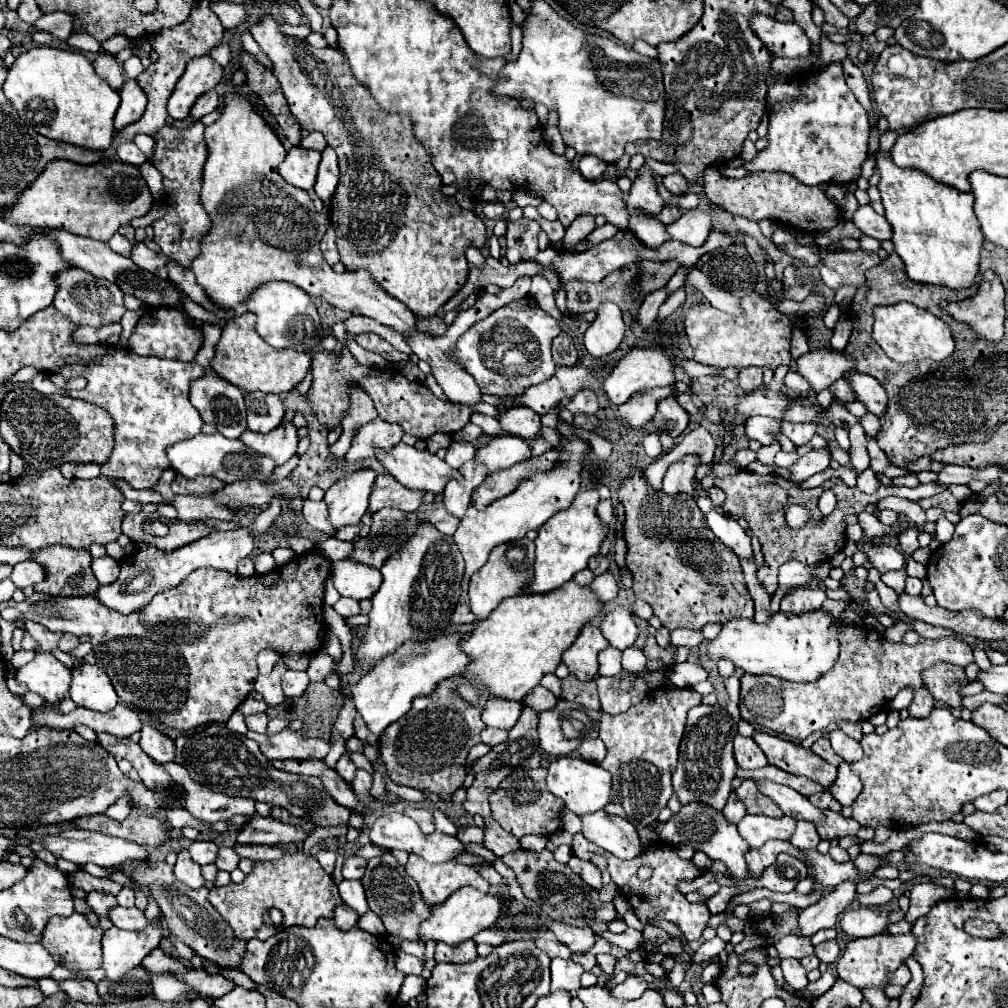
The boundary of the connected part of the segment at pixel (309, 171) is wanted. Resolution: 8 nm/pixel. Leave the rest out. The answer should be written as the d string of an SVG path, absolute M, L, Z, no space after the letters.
M293 147L287 153L285 161L279 165L279 173L293 187L309 191L315 185L319 159L321 159L319 151L311 151L311 149L303 149L303 147Z

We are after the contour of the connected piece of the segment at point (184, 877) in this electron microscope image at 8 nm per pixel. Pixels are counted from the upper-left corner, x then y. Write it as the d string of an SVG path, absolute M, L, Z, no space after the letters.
M187 849L179 851L177 863L175 863L175 877L179 881L183 881L185 885L189 885L191 889L199 889L205 885L205 879L201 875L201 867L191 859Z

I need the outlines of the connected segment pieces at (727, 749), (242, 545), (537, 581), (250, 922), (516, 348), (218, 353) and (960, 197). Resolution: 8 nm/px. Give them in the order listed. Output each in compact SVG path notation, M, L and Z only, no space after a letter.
M735 667L735 673L731 677L725 677L725 687L729 689L729 705L721 707L693 707L687 715L685 735L679 749L679 765L673 773L673 791L679 797L681 805L697 801L715 807L721 811L725 807L725 801L731 793L731 779L735 777L737 763L733 757L733 739L737 735L737 723L739 723L739 677L743 677L745 671Z
M239 527L239 529L227 531L227 533L213 533L205 539L189 543L187 547L179 547L177 551L171 551L171 553L159 551L153 545L141 543L137 553L133 553L121 561L119 579L111 585L99 587L95 595L109 609L129 615L129 613L145 607L157 593L179 585L189 573L193 573L199 567L215 567L215 569L225 569L229 573L237 573L237 561L243 557L249 557L253 551L253 545L255 545L255 537L247 527Z
M589 489L575 497L573 505L565 511L555 513L541 529L535 539L535 575L533 581L523 589L523 593L549 593L559 589L563 583L573 579L573 575L587 567L589 557L599 553L599 545L605 537L605 529L595 513L599 503L597 491Z
M287 853L277 861L255 863L253 873L245 877L243 883L229 883L225 887L213 887L209 891L209 903L221 913L227 925L233 929L233 939L267 939L269 909L277 907L283 911L283 929L293 925L315 927L319 917L333 917L337 905L343 903L339 897L337 885L331 881L331 875L319 865L315 857L305 857L303 853Z
M527 297L521 303L511 303L509 307L493 311L493 315L469 327L469 331L459 337L453 357L467 367L467 373L473 375L483 393L513 397L521 395L527 387L553 377L557 365L551 359L551 341L559 331L561 327L557 321Z
M245 311L241 315L235 315L229 319L223 327L221 341L215 347L215 355L211 359L213 371L223 377L225 381L231 381L235 387L251 393L251 391L263 391L263 393L287 393L295 385L303 381L311 367L311 357L307 353L299 353L293 349L273 349L269 343L265 343L257 331L255 331L255 319L253 313Z
M881 149L875 153L875 161L885 217L893 227L895 253L903 259L909 279L927 285L947 285L951 289L969 287L979 271L983 243L983 233L973 213L975 197L945 187L945 183L933 181L919 169L897 167L891 155Z

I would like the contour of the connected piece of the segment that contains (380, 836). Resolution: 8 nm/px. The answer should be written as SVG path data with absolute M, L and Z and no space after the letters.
M393 811L393 813L387 813L387 815L379 817L371 825L369 835L371 835L371 841L379 847L385 847L389 851L401 849L401 851L407 851L407 853L415 853L415 855L421 855L429 863L445 863L445 861L451 861L457 855L465 853L465 845L461 841L457 841L455 837L439 833L439 831L435 831L431 835L425 835L425 833L421 833L421 829L417 827L417 823L413 819L409 819L405 813L399 813L399 811Z

